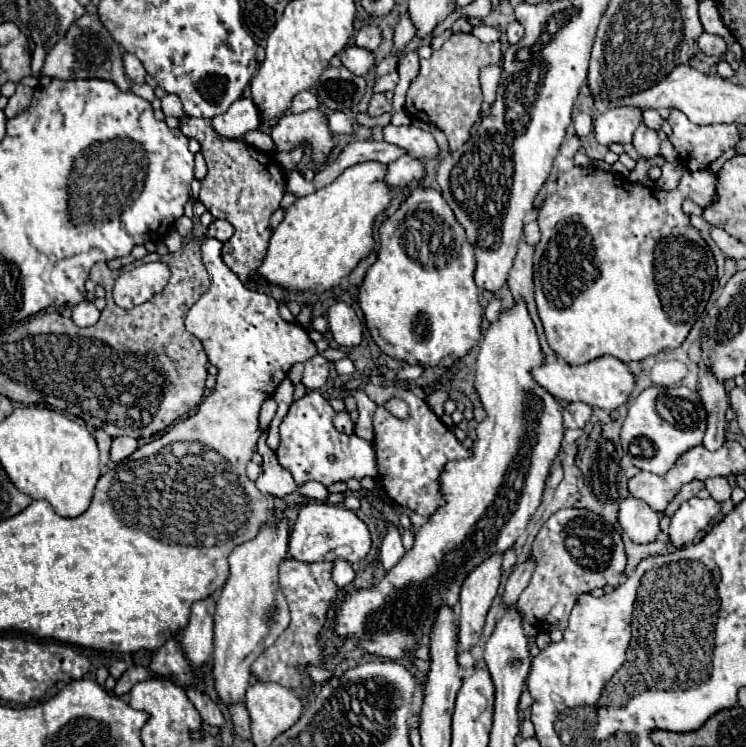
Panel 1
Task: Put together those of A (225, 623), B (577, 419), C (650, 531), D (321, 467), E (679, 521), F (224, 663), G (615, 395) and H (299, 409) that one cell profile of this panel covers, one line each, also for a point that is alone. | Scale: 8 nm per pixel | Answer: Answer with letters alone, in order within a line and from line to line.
A F
B
C
D H
E
G

